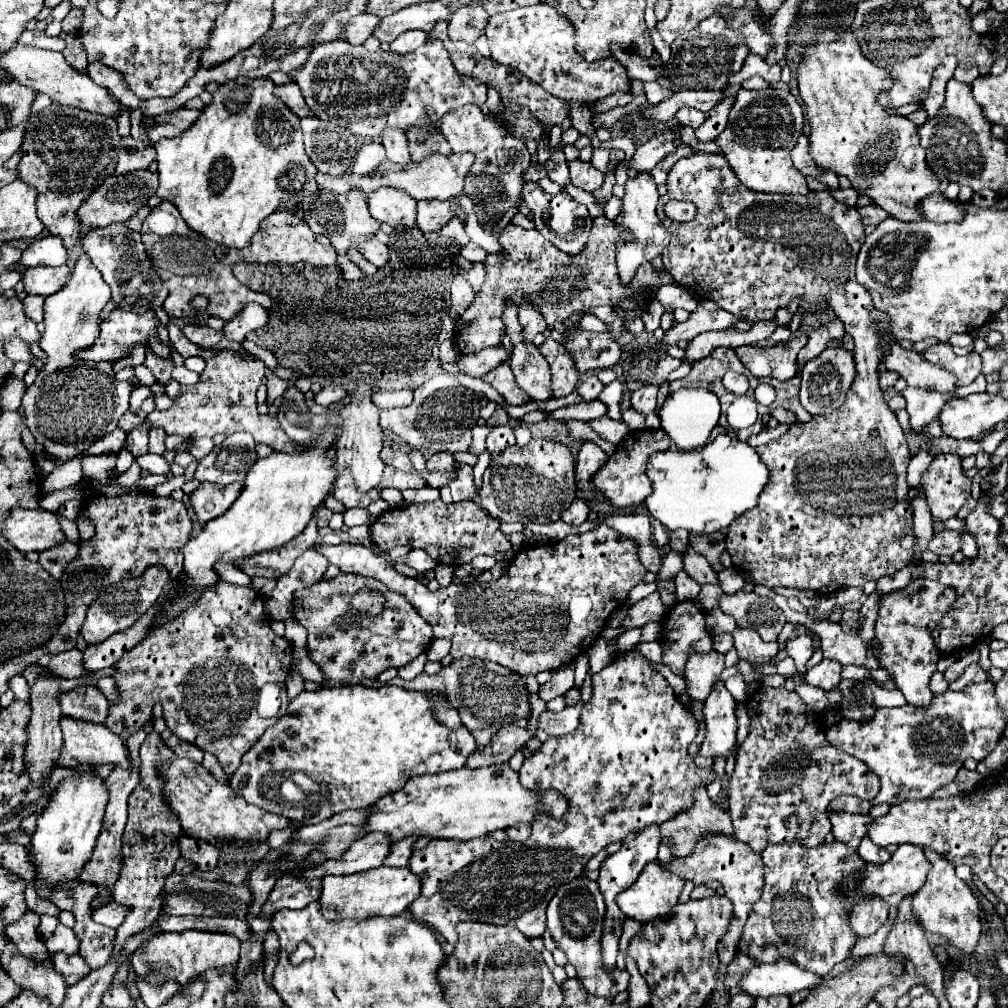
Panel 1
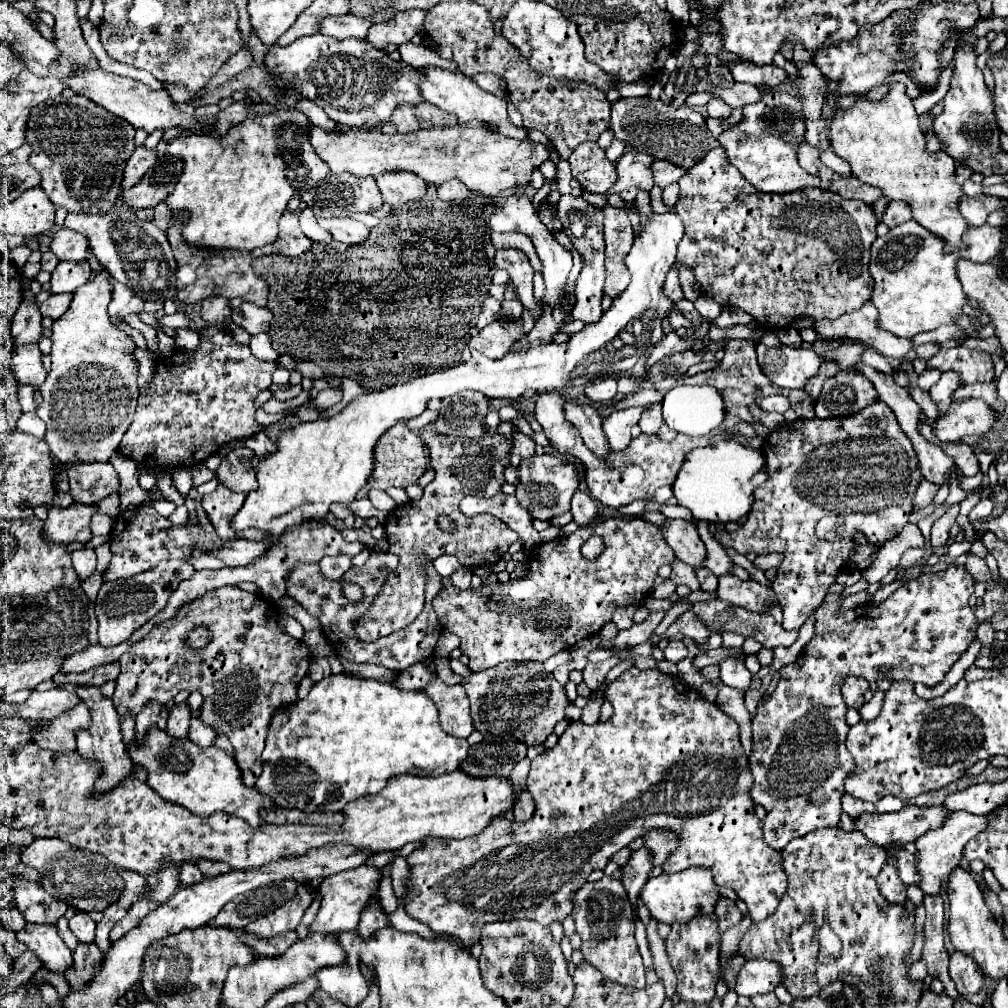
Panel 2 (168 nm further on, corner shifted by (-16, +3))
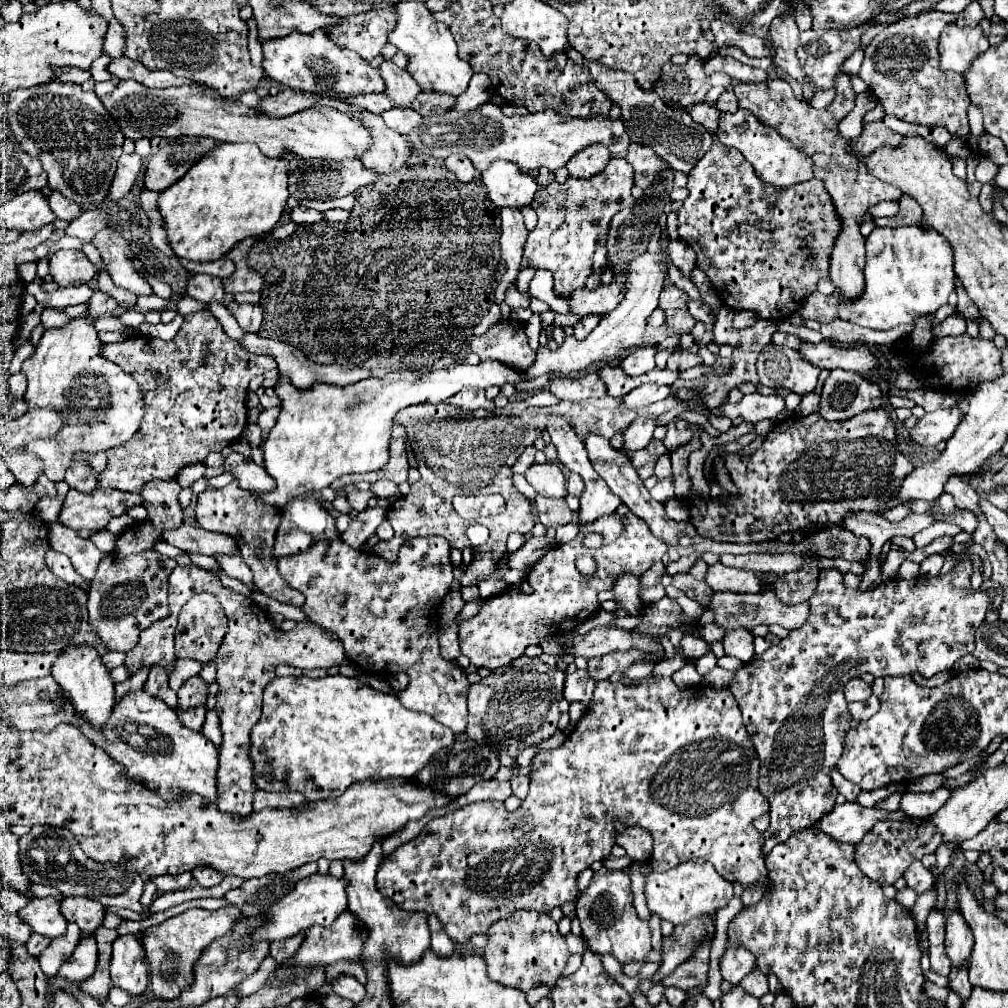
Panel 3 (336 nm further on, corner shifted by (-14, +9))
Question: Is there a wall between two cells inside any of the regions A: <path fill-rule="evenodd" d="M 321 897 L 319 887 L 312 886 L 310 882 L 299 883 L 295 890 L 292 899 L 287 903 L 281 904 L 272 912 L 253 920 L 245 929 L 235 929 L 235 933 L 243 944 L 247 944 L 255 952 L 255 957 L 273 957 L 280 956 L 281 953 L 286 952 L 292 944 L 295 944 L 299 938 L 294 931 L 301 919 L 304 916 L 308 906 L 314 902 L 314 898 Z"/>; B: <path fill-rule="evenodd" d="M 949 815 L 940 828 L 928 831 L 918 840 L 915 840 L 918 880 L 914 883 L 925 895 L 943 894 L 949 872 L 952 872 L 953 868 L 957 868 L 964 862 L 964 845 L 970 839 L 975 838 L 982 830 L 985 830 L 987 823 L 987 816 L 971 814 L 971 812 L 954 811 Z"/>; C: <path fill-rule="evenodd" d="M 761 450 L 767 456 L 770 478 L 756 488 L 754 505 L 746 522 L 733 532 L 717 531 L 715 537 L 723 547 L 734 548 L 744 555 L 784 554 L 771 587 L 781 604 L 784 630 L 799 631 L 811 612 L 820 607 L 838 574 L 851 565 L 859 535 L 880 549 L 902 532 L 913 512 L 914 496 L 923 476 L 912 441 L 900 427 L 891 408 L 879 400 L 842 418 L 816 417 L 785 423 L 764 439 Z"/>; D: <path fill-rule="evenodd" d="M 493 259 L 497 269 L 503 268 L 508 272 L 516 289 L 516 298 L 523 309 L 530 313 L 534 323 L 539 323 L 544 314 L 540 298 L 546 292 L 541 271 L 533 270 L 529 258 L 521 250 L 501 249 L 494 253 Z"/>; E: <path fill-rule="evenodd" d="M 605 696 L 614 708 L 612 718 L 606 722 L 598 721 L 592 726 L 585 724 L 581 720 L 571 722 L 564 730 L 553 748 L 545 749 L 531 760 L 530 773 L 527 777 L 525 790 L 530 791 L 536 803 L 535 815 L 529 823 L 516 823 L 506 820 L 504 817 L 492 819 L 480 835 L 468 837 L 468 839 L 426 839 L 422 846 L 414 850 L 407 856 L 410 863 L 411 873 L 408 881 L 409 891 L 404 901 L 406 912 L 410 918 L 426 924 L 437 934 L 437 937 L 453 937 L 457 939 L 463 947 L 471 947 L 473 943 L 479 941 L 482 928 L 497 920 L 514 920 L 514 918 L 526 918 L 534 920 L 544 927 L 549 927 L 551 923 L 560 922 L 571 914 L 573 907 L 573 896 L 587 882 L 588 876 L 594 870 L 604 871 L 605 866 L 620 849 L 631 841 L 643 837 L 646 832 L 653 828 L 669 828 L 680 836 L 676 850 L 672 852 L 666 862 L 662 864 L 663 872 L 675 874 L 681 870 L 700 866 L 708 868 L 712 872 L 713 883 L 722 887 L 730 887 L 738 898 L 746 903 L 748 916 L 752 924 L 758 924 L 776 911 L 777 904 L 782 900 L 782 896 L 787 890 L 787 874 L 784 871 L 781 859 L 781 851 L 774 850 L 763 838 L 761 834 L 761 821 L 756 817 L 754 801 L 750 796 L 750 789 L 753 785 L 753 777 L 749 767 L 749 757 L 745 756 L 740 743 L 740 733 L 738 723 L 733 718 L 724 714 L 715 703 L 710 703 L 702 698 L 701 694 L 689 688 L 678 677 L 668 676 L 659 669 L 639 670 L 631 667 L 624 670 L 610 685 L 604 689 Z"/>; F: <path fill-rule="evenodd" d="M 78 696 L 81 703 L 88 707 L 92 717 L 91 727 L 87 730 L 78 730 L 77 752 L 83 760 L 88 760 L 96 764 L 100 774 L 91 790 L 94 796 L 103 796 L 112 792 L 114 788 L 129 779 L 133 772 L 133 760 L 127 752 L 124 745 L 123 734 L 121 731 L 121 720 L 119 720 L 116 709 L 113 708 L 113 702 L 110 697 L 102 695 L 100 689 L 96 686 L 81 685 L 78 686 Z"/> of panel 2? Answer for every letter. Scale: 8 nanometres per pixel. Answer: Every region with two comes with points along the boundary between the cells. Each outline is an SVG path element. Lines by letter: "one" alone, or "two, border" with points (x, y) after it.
A: two, border (244, 929), (260, 937), (270, 937), (284, 931), (293, 931)
B: one
C: one
D: two, border (535, 271), (531, 278), (531, 291), (539, 304)
E: one
F: one

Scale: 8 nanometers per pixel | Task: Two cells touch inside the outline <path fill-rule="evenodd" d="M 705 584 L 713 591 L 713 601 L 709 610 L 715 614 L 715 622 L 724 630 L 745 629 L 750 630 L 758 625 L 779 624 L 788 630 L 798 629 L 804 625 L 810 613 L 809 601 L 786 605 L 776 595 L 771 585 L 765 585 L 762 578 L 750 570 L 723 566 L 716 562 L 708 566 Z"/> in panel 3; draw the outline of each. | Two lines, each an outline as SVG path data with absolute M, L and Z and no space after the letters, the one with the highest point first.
M716 562L708 566L705 584L710 586L713 593L722 592L749 592L762 591L764 582L760 576L750 570L723 566Z
M763 585L762 591L758 593L749 592L722 592L713 593L713 601L710 603L709 610L715 614L715 622L724 630L745 629L750 630L758 625L779 624L788 630L798 629L804 625L810 613L809 601L786 605L782 599L776 595L776 591L771 585Z

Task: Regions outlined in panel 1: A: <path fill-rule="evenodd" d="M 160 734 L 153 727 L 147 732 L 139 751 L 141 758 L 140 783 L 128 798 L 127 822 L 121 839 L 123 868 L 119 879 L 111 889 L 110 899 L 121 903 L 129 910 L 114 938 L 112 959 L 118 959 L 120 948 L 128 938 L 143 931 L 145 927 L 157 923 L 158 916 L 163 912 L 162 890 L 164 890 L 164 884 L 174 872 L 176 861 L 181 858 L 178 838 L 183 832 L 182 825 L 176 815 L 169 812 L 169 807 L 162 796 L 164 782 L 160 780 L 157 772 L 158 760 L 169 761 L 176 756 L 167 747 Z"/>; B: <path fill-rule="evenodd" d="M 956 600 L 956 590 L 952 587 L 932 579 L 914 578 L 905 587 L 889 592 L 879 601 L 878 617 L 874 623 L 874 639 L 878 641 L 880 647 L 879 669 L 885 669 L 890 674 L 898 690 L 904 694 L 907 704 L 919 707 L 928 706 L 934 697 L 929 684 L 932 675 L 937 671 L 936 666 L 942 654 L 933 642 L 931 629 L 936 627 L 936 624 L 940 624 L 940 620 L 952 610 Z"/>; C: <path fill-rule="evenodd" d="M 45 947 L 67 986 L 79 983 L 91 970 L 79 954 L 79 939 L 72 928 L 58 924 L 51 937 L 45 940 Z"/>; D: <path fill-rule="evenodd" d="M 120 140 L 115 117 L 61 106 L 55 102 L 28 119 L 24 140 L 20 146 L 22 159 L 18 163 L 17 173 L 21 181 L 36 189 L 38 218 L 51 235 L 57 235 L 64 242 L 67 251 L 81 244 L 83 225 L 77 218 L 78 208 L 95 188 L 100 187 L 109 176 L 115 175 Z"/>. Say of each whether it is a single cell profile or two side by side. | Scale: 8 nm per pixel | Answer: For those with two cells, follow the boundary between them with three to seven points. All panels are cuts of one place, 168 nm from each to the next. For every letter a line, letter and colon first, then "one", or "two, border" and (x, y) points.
A: one
B: one
C: two, border (78, 953), (65, 954), (58, 951), (50, 955)
D: one

